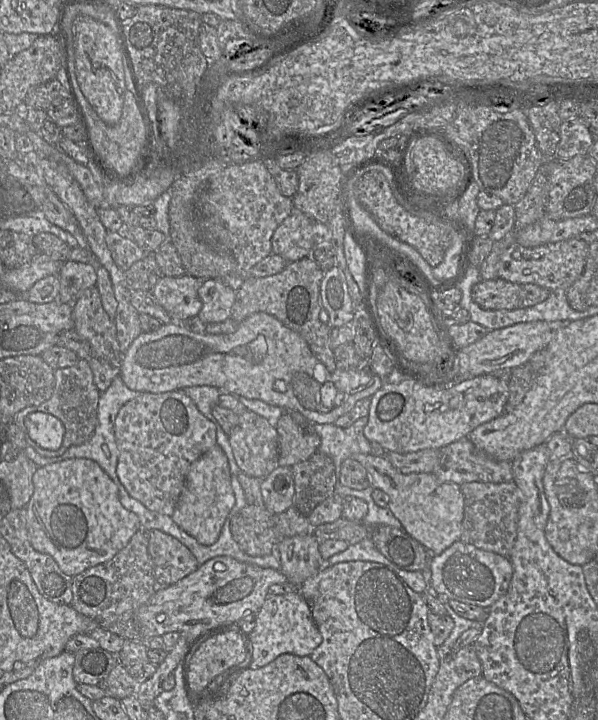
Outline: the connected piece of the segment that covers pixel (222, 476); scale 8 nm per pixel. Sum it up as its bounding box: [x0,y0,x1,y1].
[171,445,235,546]

